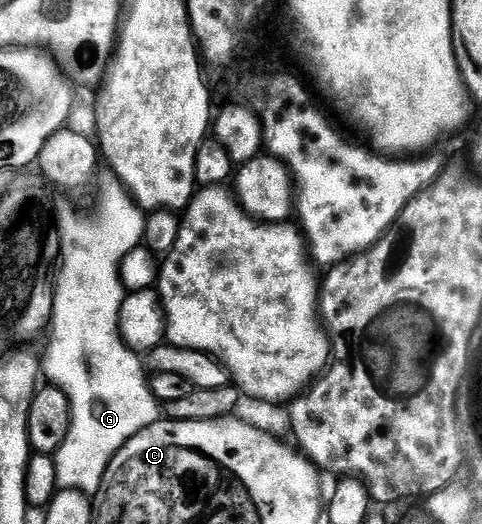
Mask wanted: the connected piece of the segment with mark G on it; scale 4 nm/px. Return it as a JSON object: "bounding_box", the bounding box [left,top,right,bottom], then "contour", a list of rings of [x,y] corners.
{"bounding_box":[44,184,160,495],"contour":[[[113,184],[102,194],[102,215],[99,218],[65,218],[60,222],[62,252],[60,269],[54,287],[54,317],[49,327],[50,347],[44,354],[44,374],[51,383],[70,397],[72,424],[64,444],[53,455],[56,464],[56,480],[64,490],[79,490],[81,494],[95,495],[104,480],[108,464],[144,428],[159,421],[160,403],[150,391],[148,374],[142,371],[142,362],[137,353],[126,345],[118,330],[118,317],[124,291],[118,275],[118,265],[146,237],[146,214],[141,206],[130,197],[125,186]]]}

